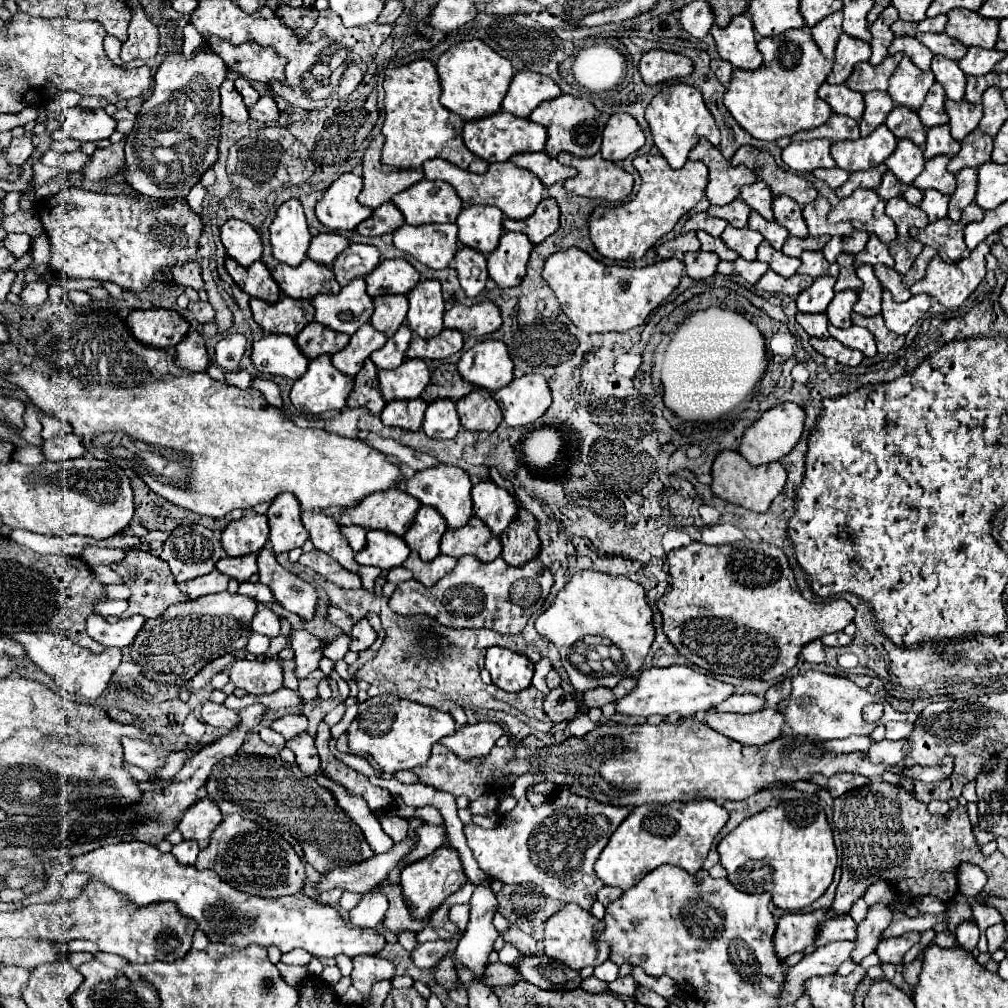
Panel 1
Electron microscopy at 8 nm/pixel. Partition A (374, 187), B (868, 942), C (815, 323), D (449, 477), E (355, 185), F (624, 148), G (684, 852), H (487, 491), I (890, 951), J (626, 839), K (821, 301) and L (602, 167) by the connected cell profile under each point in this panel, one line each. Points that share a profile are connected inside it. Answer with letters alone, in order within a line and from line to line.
A
B
C
D
E
F
G J
H
I
K
L

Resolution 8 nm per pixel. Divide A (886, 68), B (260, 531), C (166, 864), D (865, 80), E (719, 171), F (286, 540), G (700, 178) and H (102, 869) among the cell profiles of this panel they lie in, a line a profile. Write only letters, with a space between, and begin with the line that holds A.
A D
B
C H
E
F
G

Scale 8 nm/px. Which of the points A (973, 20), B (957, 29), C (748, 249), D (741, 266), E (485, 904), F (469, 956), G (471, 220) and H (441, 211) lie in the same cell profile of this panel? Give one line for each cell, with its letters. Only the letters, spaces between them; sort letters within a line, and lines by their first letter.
A B
C
D
E F
G
H

